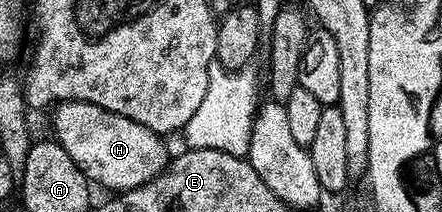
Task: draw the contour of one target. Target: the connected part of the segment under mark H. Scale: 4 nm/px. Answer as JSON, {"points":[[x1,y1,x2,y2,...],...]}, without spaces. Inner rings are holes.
{"points":[[61,102,54,107,54,141,69,152,69,157,77,168,92,183,100,182,107,192,135,190,154,180,167,168,169,153,160,135,155,134,145,124,129,120,117,112,109,112,97,104,88,102]]}

